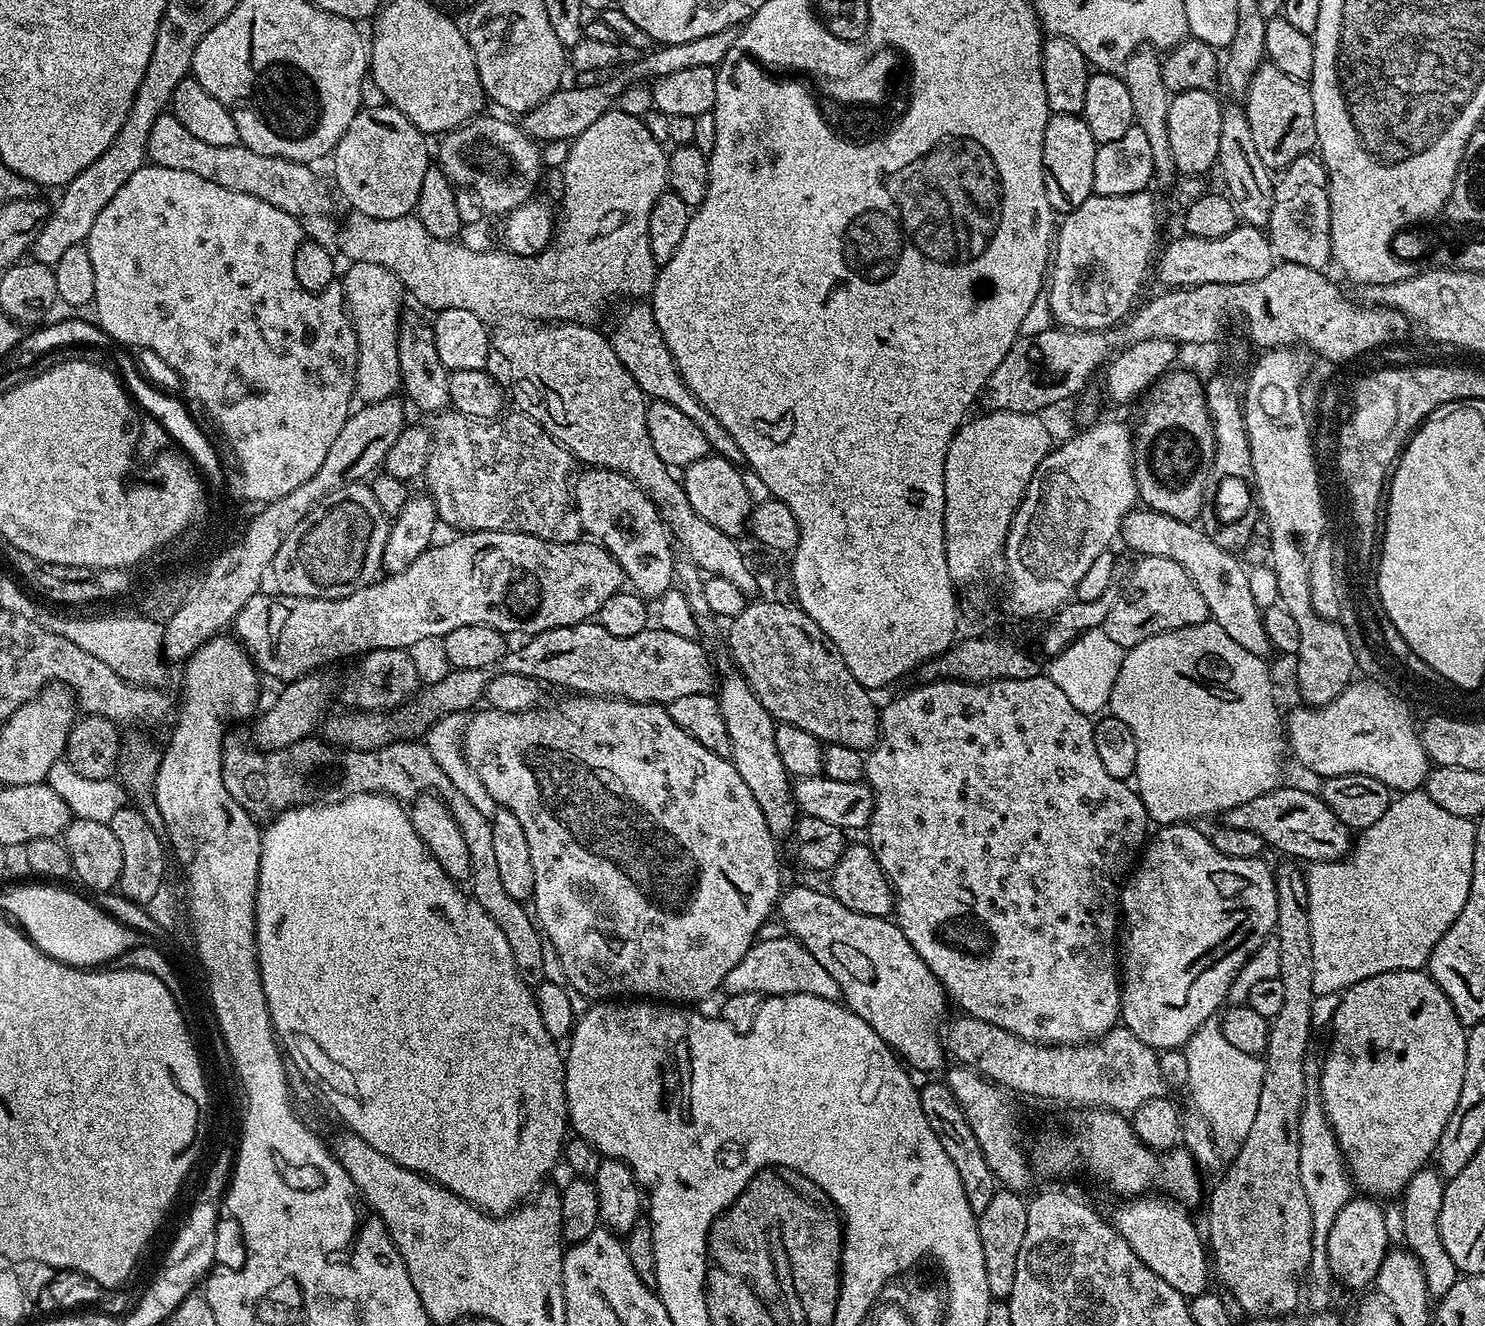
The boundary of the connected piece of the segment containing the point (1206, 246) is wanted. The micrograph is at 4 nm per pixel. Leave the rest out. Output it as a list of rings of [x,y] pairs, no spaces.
[[[1241,223],[1222,238],[1198,238],[1187,234],[1180,237],[1158,256],[1160,280],[1169,289],[1190,288],[1193,284],[1241,284],[1254,282],[1270,274],[1274,263],[1271,242],[1259,228]]]

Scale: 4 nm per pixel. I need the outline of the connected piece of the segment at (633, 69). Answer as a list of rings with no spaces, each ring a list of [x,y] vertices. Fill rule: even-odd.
[[[727,28],[718,30],[718,34],[706,34],[706,38],[694,38],[694,42],[680,42],[678,44],[665,44],[653,47],[643,53],[640,60],[632,60],[617,76],[609,75],[601,84],[594,86],[561,86],[556,92],[550,94],[540,105],[522,116],[522,127],[524,132],[537,142],[547,142],[554,139],[575,140],[582,130],[586,130],[602,114],[606,114],[608,109],[617,103],[620,95],[630,85],[640,81],[651,82],[659,76],[675,74],[678,70],[687,70],[690,66],[710,66],[716,68],[726,58],[730,46],[738,38],[740,28]]]

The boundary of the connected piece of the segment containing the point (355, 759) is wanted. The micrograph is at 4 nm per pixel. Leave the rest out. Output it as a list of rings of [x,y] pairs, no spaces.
[[[228,734],[224,738],[222,782],[226,790],[230,790],[230,798],[234,798],[238,806],[257,818],[275,818],[287,808],[301,804],[339,802],[345,796],[358,795],[360,792],[382,792],[397,798],[415,798],[425,794],[439,796],[450,810],[454,822],[458,822],[458,830],[462,830],[462,838],[466,838],[466,846],[470,850],[472,899],[477,900],[501,927],[523,980],[535,986],[545,979],[542,934],[529,909],[527,912],[527,907],[521,901],[511,898],[503,887],[496,865],[491,819],[479,813],[455,788],[454,782],[442,774],[442,766],[434,762],[424,743],[412,738],[397,738],[381,748],[360,750],[343,749],[320,738],[305,738],[269,752],[250,744],[248,748],[242,737]]]

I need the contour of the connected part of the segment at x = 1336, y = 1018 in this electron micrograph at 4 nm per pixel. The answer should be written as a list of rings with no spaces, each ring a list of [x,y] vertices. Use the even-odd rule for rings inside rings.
[[[1402,970],[1401,972],[1387,972],[1374,974],[1374,978],[1366,978],[1354,986],[1350,986],[1339,997],[1340,1005],[1332,1016],[1332,1045],[1328,1053],[1322,1056],[1324,1069],[1319,1069],[1320,1101],[1324,1103],[1324,1113],[1328,1124],[1334,1130],[1336,1141],[1344,1155],[1344,1163],[1348,1165],[1350,1179],[1353,1185],[1360,1187],[1363,1193],[1379,1196],[1388,1194],[1399,1197],[1407,1183],[1414,1178],[1433,1159],[1438,1138],[1442,1138],[1442,1130],[1446,1130],[1446,1122],[1450,1122],[1450,1114],[1454,1114],[1454,1106],[1458,1106],[1458,1094],[1462,1094],[1462,1078],[1466,1074],[1466,1042],[1468,1032],[1461,1024],[1458,1014],[1454,1014],[1454,1006],[1442,994],[1439,986],[1432,981],[1432,977],[1424,970]]]

